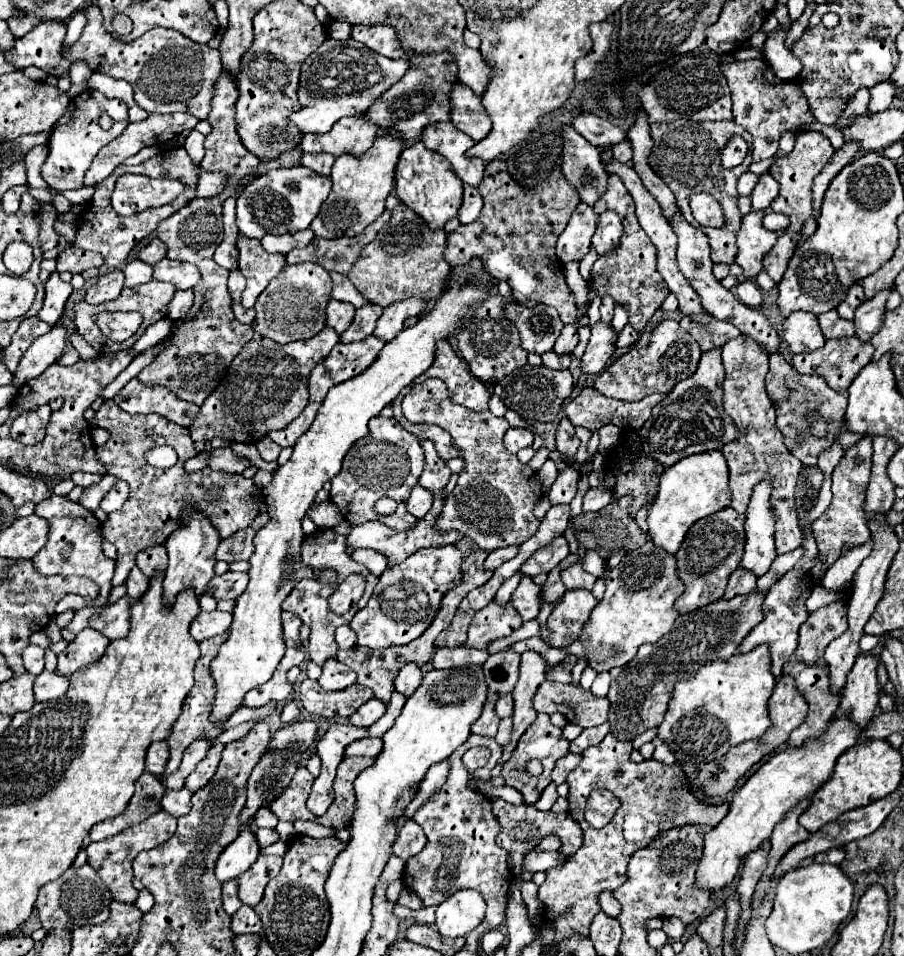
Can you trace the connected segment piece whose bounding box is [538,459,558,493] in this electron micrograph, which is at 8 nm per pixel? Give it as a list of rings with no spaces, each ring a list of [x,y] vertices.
[[[548,459],[544,465],[542,465],[542,469],[538,471],[538,475],[540,475],[540,479],[542,479],[542,485],[544,485],[544,491],[548,493],[550,491],[550,487],[552,487],[552,483],[556,481],[556,475],[558,475],[558,469],[556,469],[556,465]]]

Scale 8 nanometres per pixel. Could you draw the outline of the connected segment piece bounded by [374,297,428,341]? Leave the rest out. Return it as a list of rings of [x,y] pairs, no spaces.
[[[410,297],[392,303],[380,315],[374,335],[380,337],[380,339],[384,339],[384,341],[392,341],[404,329],[404,321],[408,317],[420,315],[426,307],[428,307],[426,299],[410,299]]]

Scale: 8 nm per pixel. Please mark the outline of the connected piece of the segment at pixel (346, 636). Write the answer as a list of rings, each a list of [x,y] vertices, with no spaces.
[[[342,625],[336,629],[336,643],[340,649],[348,649],[356,645],[356,633],[350,629],[350,625]]]

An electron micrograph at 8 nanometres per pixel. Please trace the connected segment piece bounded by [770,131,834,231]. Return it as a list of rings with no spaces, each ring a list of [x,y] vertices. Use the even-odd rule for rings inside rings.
[[[802,131],[796,137],[794,149],[786,157],[776,159],[774,165],[770,167],[770,175],[780,185],[780,195],[778,195],[776,203],[772,203],[772,209],[782,211],[790,217],[788,231],[800,231],[804,221],[810,217],[810,213],[812,213],[812,181],[820,173],[820,169],[828,163],[832,153],[834,153],[834,147],[830,145],[828,137],[824,137],[822,133],[816,133],[816,131]]]

